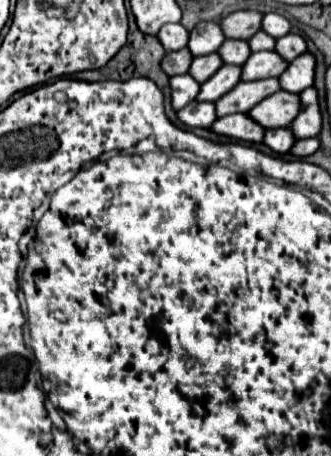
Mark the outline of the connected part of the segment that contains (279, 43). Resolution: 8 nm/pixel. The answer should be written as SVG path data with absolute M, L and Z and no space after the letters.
M286 34L286 36L276 40L276 48L274 50L280 54L282 60L292 62L294 58L298 58L300 54L306 52L306 42L298 34Z

